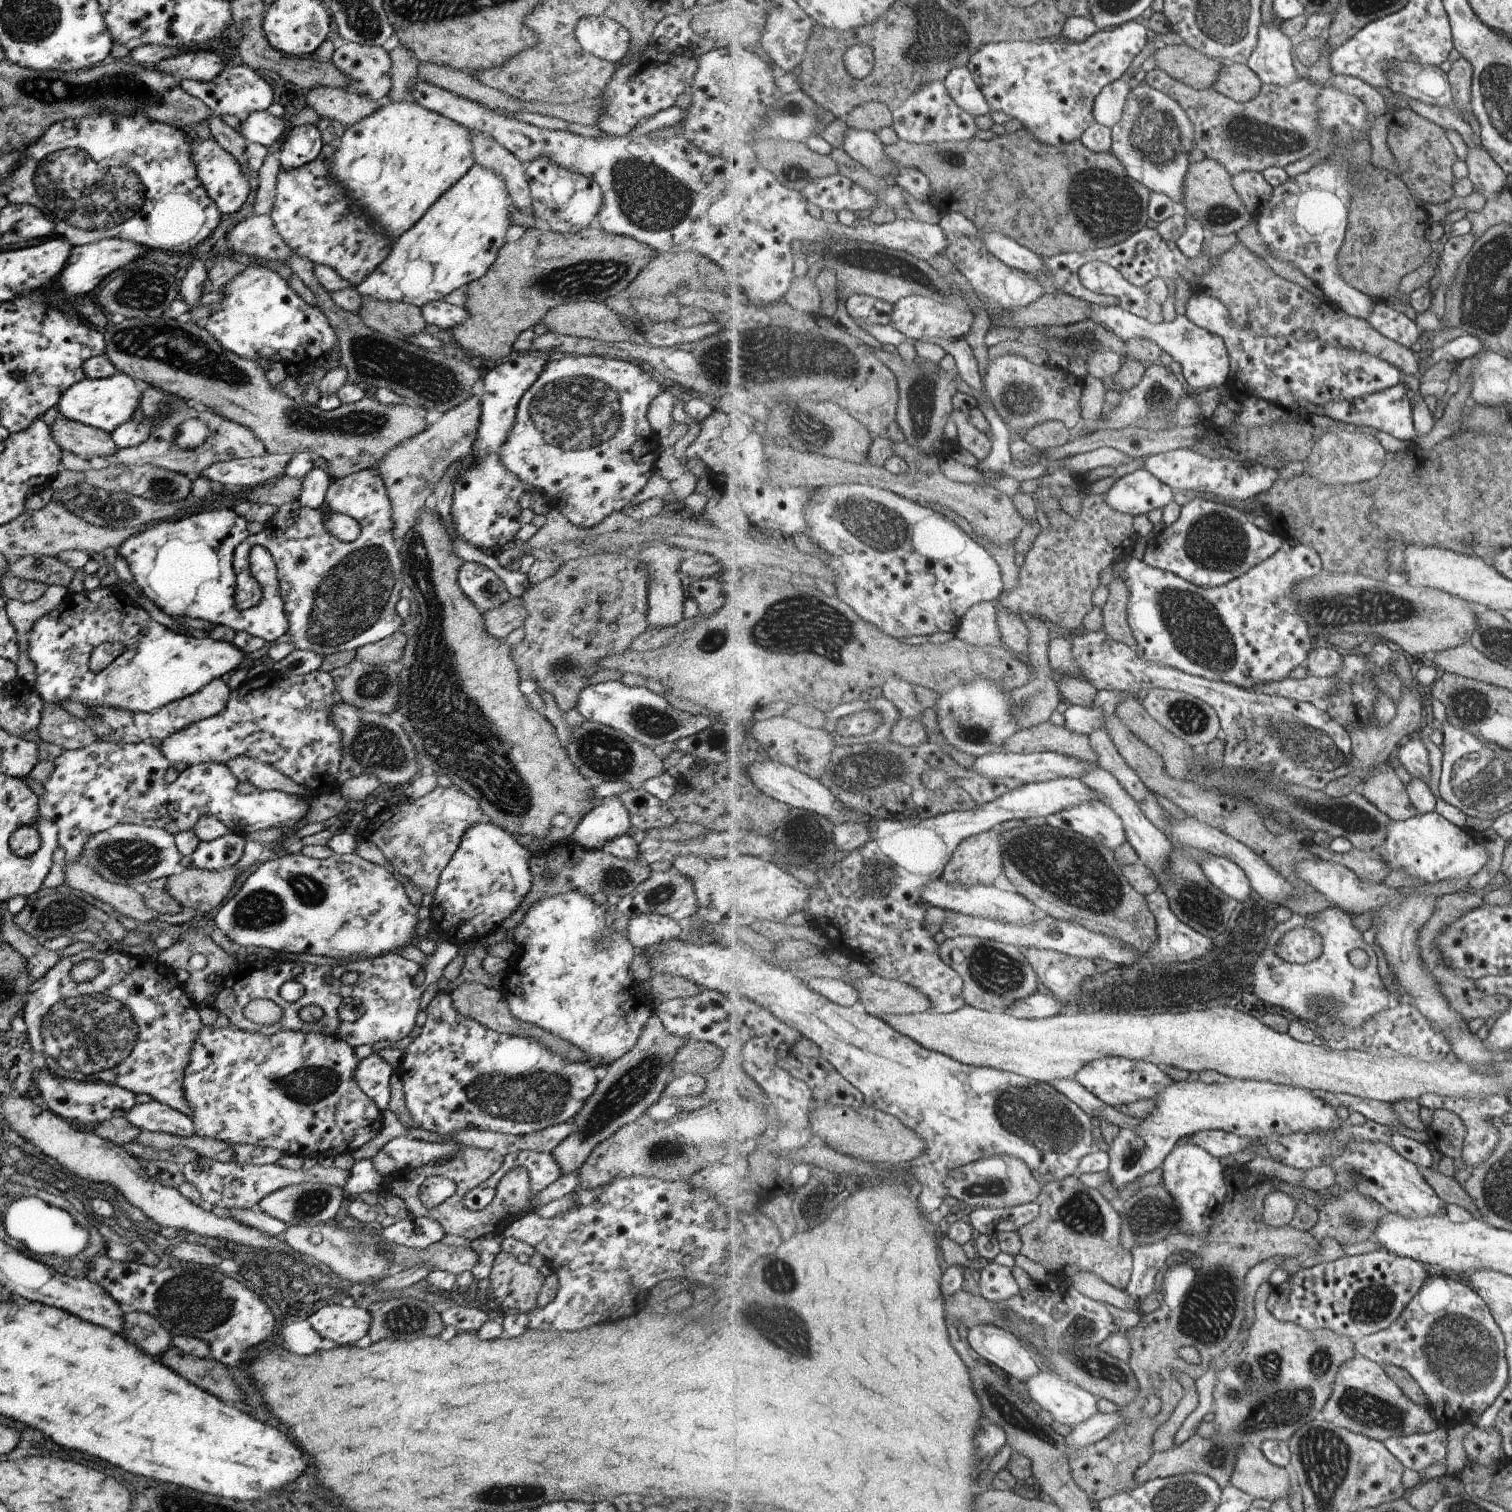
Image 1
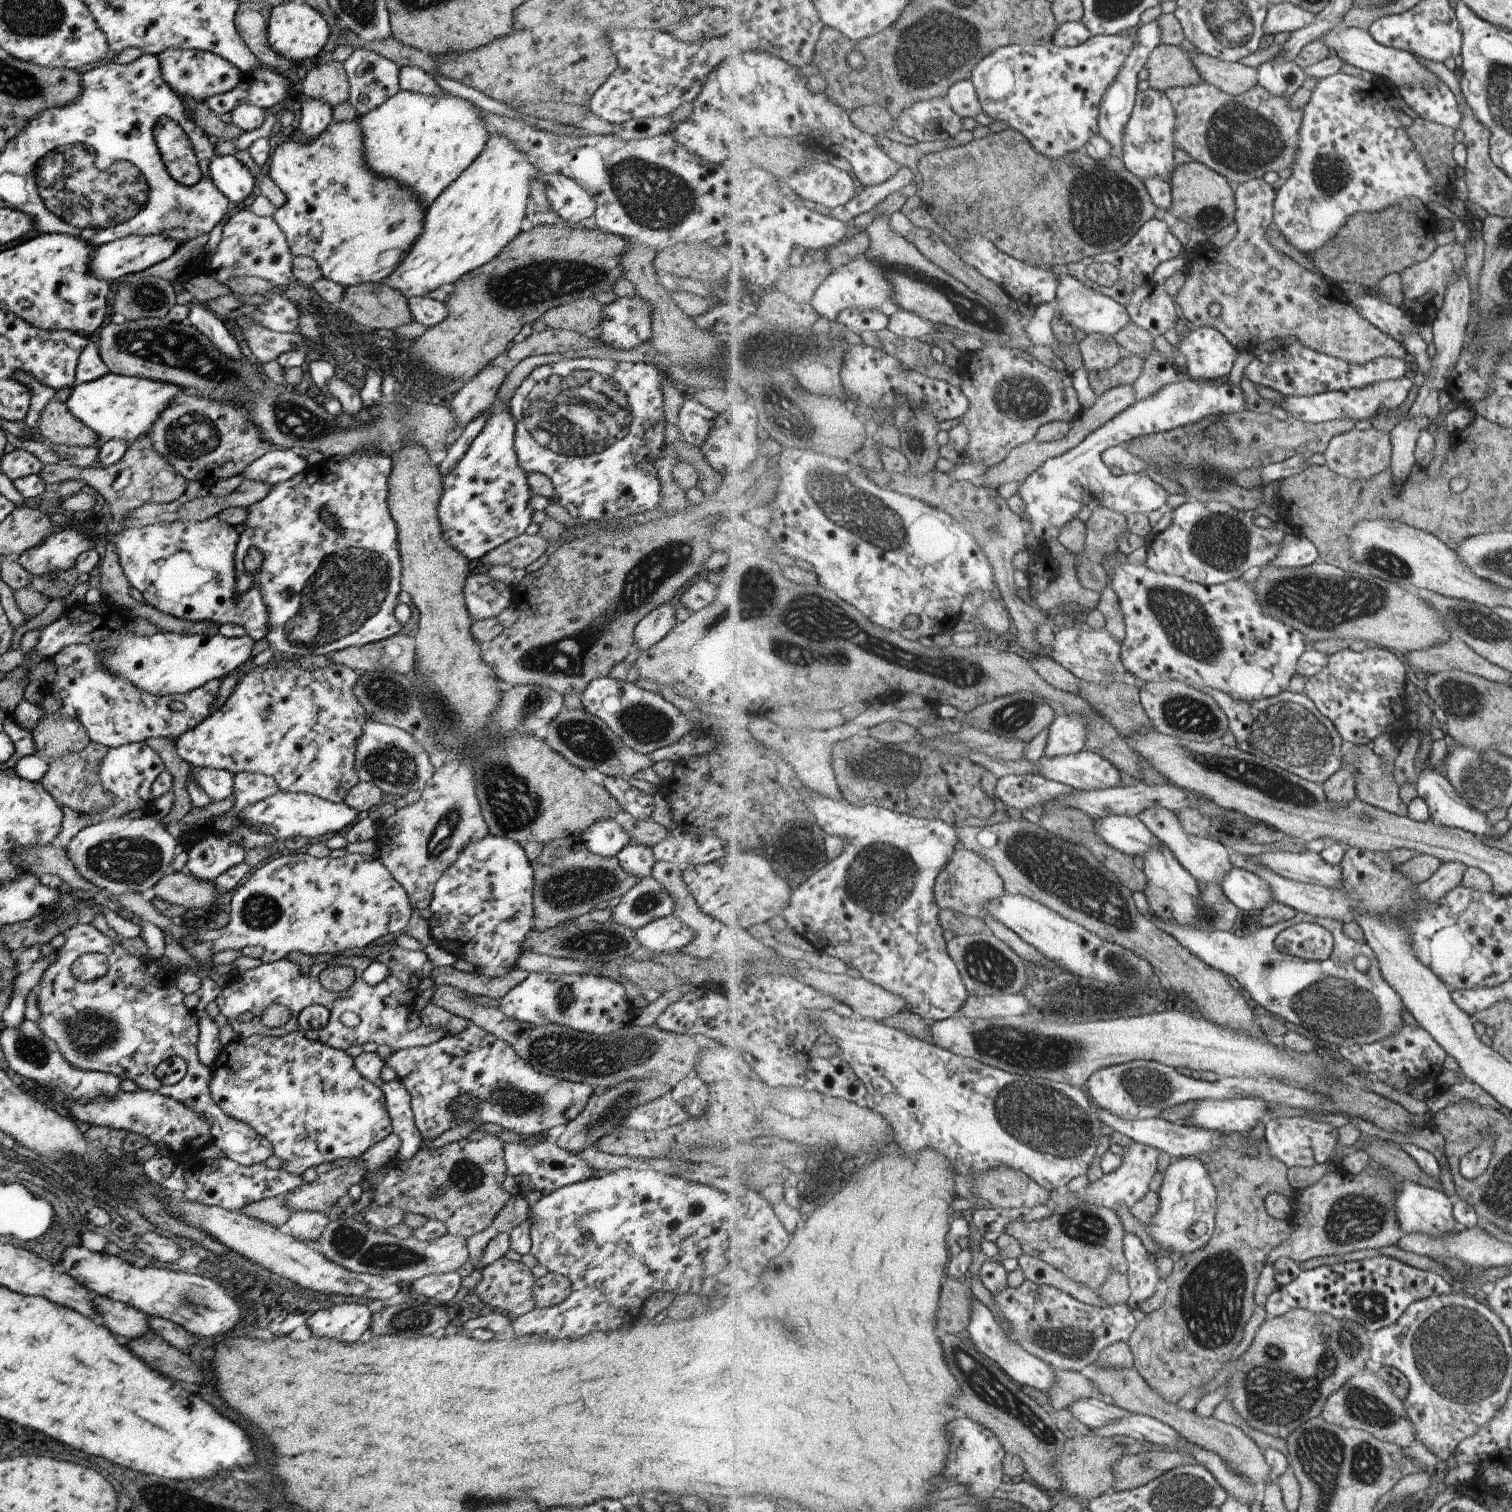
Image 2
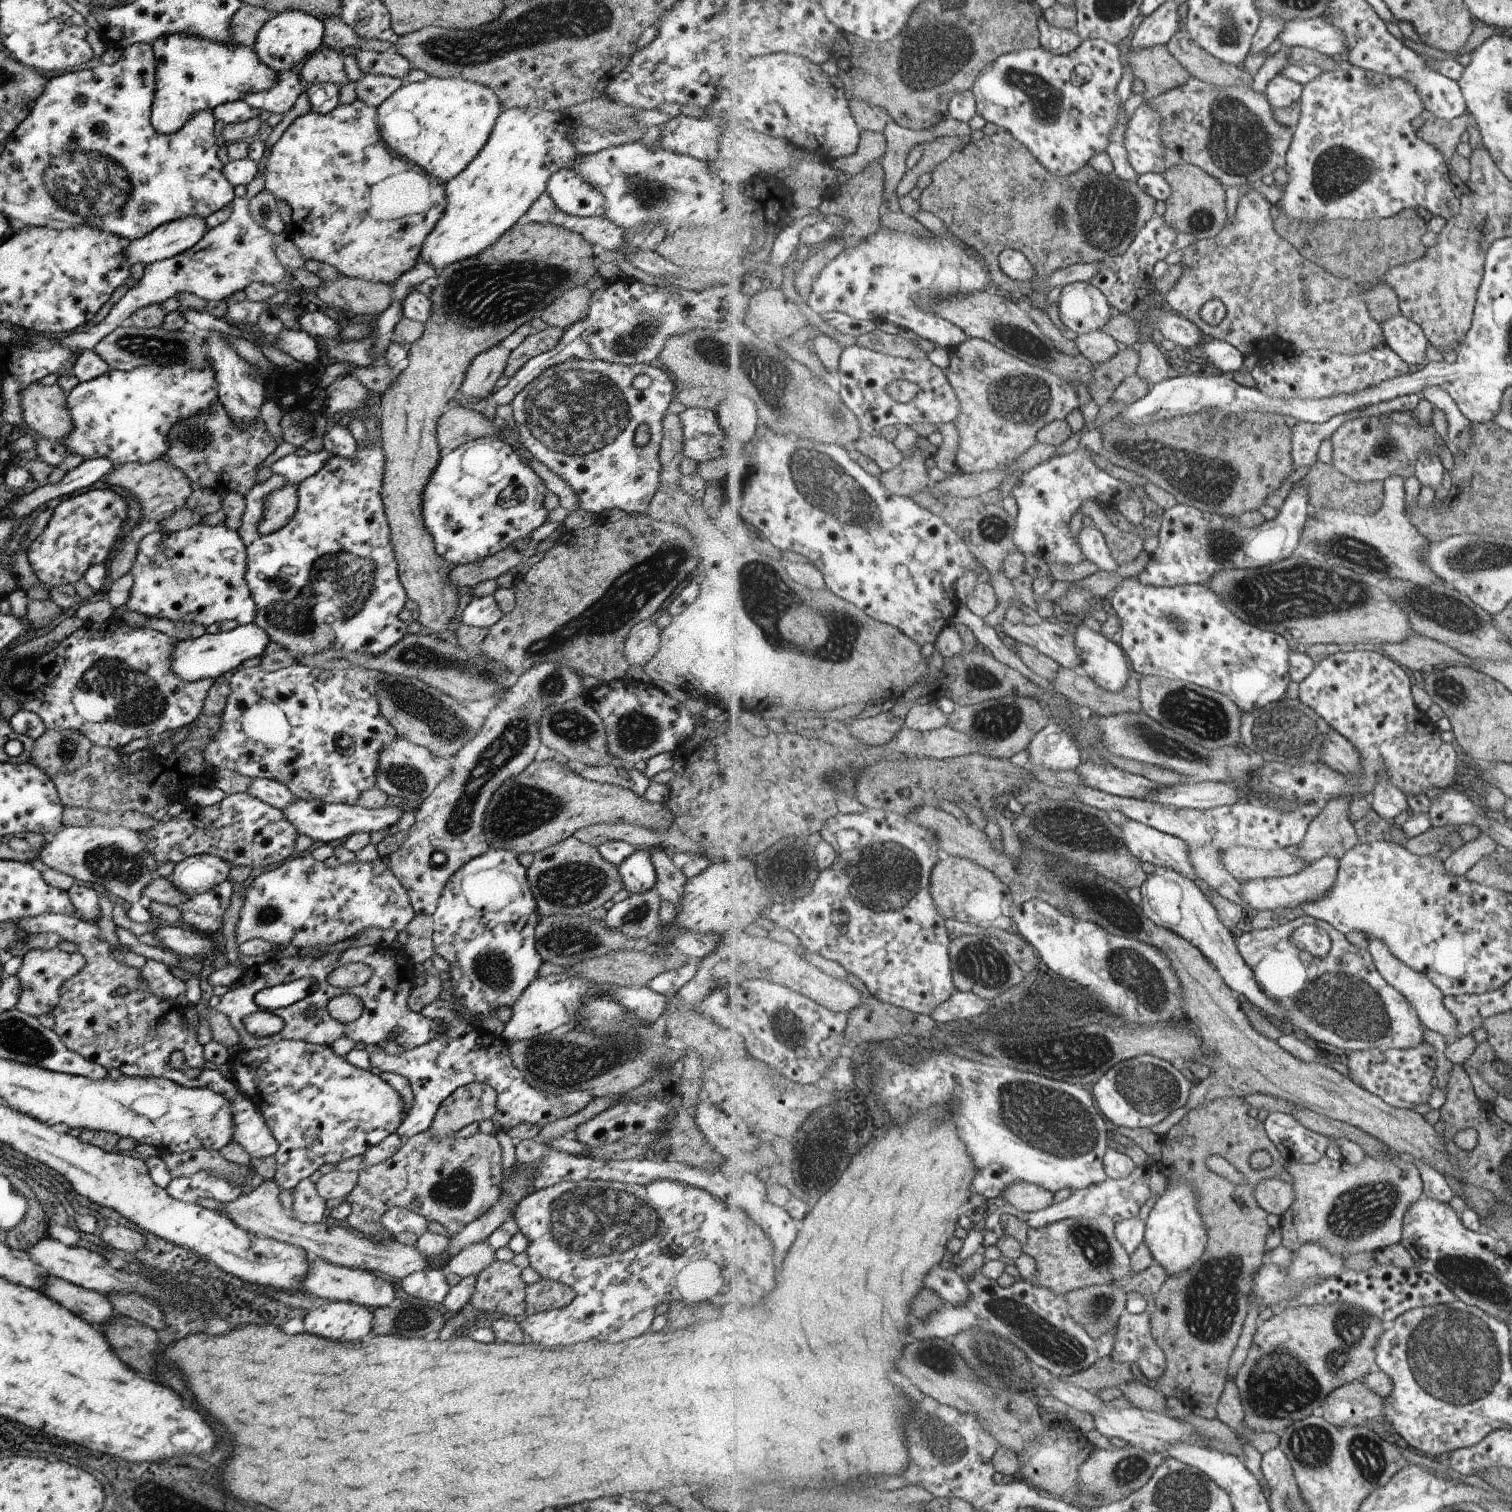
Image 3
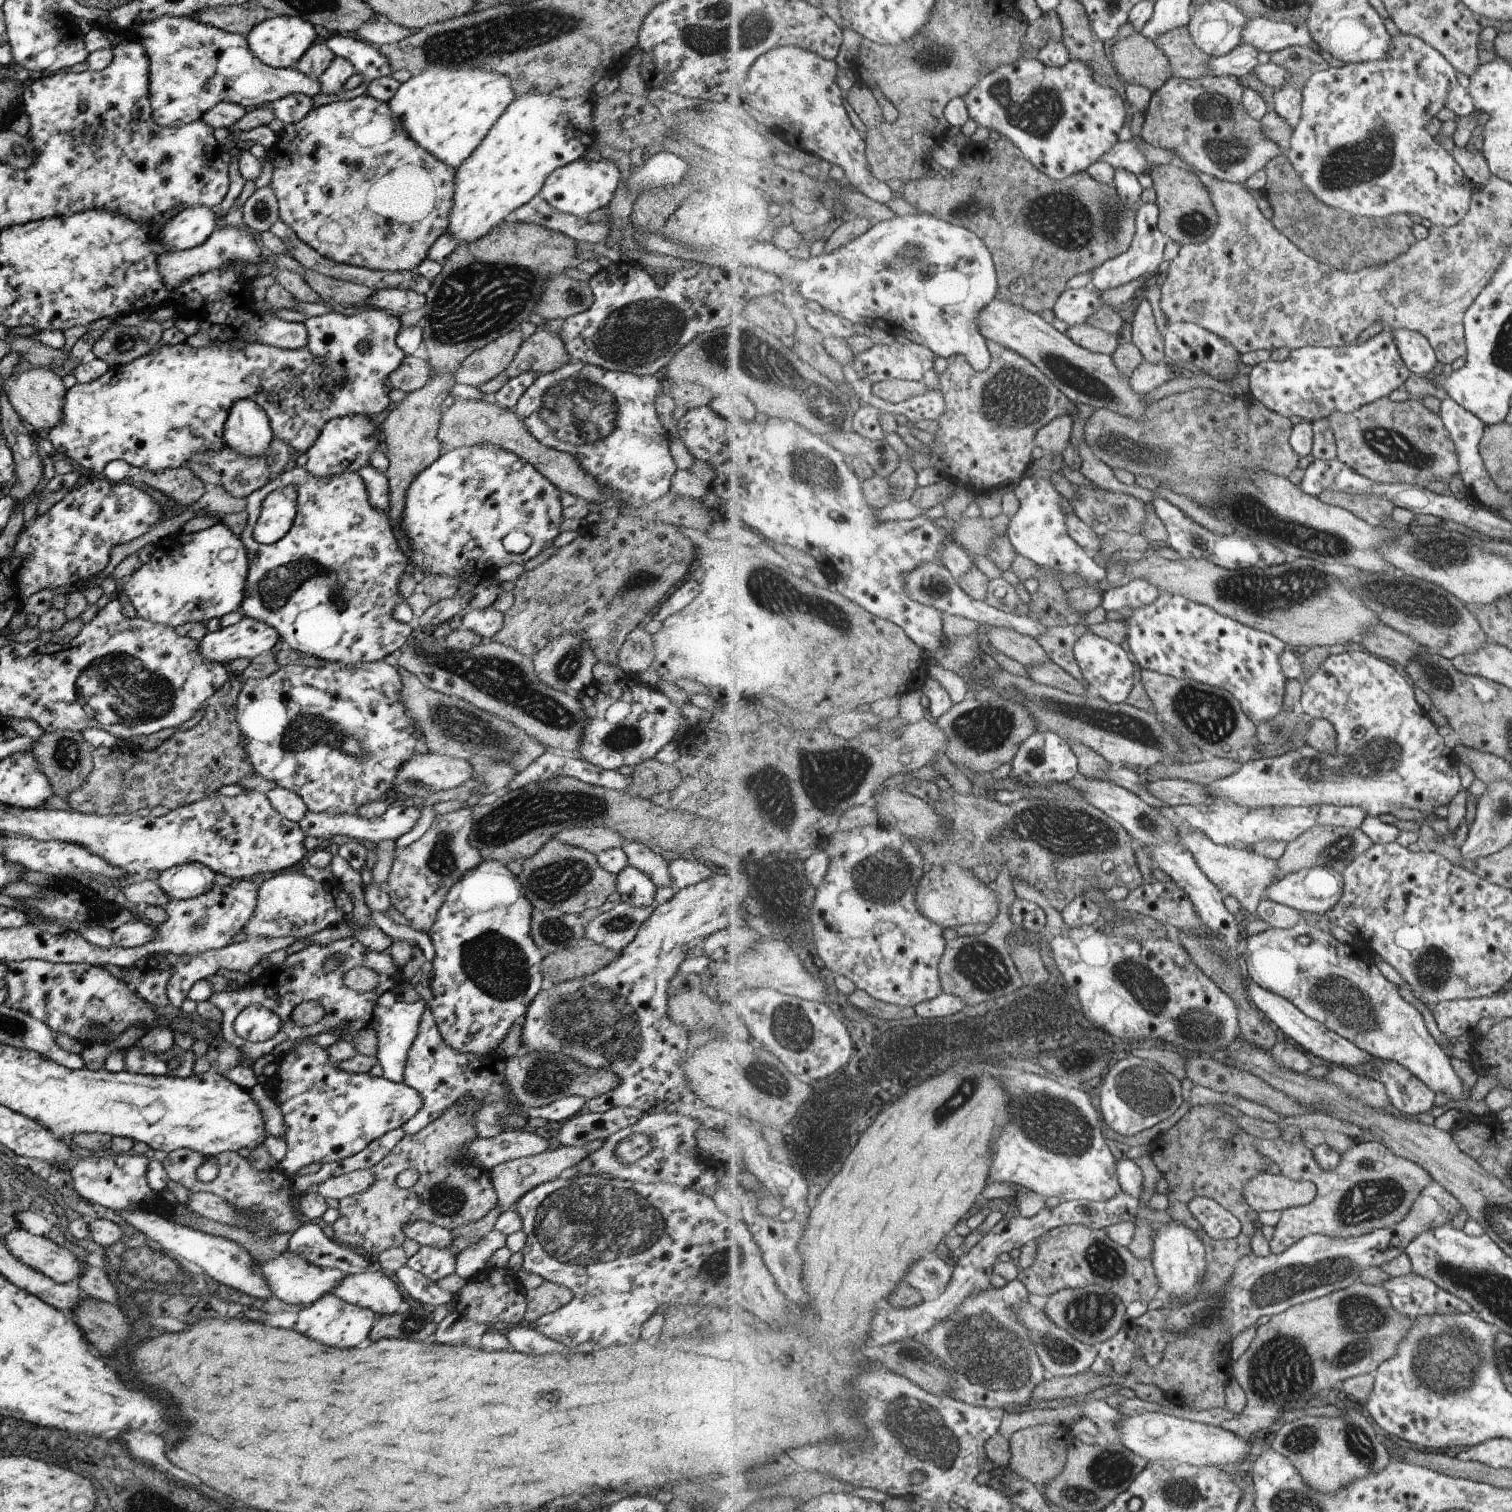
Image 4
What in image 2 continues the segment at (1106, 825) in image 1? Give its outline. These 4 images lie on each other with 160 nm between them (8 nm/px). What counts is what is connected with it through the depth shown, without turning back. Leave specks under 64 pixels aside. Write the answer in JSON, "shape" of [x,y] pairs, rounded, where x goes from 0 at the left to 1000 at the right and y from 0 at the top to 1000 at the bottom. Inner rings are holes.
{"shape":[[[733,538],[724,540],[726,553],[744,565],[757,566],[763,560],[771,560],[753,540]]]}

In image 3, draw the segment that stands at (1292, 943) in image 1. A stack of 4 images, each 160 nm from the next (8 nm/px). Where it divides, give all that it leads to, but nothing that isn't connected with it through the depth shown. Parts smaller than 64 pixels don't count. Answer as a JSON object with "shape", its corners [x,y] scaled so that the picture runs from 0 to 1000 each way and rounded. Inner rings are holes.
{"shape":[[[863,611],[858,614],[853,622],[858,624],[860,628],[866,630],[867,632],[874,635],[879,632],[882,624],[882,620],[879,619],[879,616],[870,611]]]}

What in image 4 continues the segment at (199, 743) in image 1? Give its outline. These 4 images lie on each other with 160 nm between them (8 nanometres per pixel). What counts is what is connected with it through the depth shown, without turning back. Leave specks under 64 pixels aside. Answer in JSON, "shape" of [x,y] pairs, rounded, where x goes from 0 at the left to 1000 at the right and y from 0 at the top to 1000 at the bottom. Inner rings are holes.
{"shape":[[[253,436],[245,438],[227,439],[215,437],[212,440],[188,440],[181,446],[172,449],[159,450],[160,454],[157,460],[156,477],[159,485],[163,489],[161,497],[165,502],[168,512],[175,516],[181,517],[183,521],[192,522],[199,527],[200,532],[206,538],[218,538],[218,539],[235,539],[236,535],[243,530],[251,528],[261,520],[261,515],[263,508],[272,501],[280,499],[283,497],[280,487],[275,483],[274,476],[269,472],[265,464],[266,451],[261,440],[253,438]]]}

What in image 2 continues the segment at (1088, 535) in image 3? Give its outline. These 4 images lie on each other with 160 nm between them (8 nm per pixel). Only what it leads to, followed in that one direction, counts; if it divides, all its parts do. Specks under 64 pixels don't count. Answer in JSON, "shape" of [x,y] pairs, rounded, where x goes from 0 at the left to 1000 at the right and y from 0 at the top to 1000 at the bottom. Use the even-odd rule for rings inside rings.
{"shape":[[[735,368],[729,374],[732,374],[736,384],[736,389],[741,397],[745,413],[741,436],[743,442],[753,452],[778,450],[788,454],[808,456],[819,464],[837,463],[853,457],[854,450],[858,446],[865,424],[862,418],[837,405],[827,385],[817,383],[804,388],[797,388],[781,381],[764,378],[758,372],[741,373],[737,372]]]}

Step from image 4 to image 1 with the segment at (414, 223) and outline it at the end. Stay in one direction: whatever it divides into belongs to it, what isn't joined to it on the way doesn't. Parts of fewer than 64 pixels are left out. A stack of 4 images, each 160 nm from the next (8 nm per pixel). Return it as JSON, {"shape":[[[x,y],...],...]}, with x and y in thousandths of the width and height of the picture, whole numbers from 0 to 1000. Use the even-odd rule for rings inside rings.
{"shape":[[[214,95],[207,106],[196,112],[184,112],[181,138],[177,142],[184,155],[195,169],[202,171],[208,175],[220,177],[224,184],[235,190],[257,168],[260,159],[254,157],[252,153],[249,153],[243,147],[243,144],[239,139],[229,130],[228,124],[218,118],[217,116],[218,108],[215,105],[220,103],[220,96]]]}

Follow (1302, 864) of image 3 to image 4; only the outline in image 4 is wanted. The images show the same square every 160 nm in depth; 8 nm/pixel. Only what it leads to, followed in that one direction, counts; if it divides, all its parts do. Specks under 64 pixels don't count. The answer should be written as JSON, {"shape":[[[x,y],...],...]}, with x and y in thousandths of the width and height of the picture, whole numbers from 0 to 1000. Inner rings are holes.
{"shape":[[[794,549],[786,550],[781,553],[783,560],[790,567],[794,575],[800,580],[810,591],[815,593],[820,597],[822,603],[826,604],[832,603],[833,597],[837,594],[837,588],[841,585],[845,569],[817,560],[805,559]]]}

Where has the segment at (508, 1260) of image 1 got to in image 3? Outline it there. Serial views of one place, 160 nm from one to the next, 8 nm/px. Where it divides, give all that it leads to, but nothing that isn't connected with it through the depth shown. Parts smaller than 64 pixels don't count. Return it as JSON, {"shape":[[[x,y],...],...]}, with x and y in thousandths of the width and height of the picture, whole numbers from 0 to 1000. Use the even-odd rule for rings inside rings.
{"shape":[[[327,833],[315,843],[310,862],[325,871],[328,869],[347,870],[347,852],[344,839]]]}

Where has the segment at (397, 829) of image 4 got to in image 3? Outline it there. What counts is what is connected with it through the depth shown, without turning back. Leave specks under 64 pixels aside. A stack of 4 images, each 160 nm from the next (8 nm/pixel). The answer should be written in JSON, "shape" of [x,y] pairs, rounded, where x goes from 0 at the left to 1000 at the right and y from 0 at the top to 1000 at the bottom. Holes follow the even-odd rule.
{"shape":[[[196,528],[186,537],[188,541],[195,547],[197,552],[202,552],[207,556],[214,557],[216,559],[216,557],[222,557],[222,556],[229,554],[235,551],[243,551],[244,552],[245,550],[257,548],[264,542],[264,540],[267,538],[267,536],[263,536],[261,532],[251,535],[242,535],[236,532],[213,531],[211,528],[202,530]]]}

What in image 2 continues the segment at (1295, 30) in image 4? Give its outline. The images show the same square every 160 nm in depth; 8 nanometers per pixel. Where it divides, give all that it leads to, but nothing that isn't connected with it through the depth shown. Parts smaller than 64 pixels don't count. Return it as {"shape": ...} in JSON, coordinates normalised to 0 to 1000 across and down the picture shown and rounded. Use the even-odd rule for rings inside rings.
{"shape":[[[884,18],[880,20],[880,21],[878,21],[874,26],[877,27],[877,29],[881,32],[881,35],[886,36],[890,42],[905,47],[909,52],[917,54],[924,58],[927,56],[936,57],[936,56],[946,56],[953,54],[946,46],[944,46],[940,41],[937,41],[937,38],[935,36],[911,28],[909,25],[907,24],[905,20]]]}

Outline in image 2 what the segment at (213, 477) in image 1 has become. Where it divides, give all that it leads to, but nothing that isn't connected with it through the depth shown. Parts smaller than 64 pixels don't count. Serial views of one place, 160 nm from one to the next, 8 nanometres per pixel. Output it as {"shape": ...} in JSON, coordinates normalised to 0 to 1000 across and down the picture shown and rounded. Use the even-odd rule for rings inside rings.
{"shape":[[[181,296],[180,298],[170,303],[170,304],[167,304],[158,313],[162,317],[169,317],[182,321],[196,315],[202,308],[202,304],[192,299],[192,297]]]}

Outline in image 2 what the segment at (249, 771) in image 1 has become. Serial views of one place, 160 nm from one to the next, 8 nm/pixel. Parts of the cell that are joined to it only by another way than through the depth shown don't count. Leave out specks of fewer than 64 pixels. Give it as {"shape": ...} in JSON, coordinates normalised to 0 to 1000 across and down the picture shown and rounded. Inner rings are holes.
{"shape":[[[158,511],[155,513],[153,528],[153,536],[158,537],[161,533],[171,530],[173,528],[177,528],[184,524],[181,515],[171,511]]]}

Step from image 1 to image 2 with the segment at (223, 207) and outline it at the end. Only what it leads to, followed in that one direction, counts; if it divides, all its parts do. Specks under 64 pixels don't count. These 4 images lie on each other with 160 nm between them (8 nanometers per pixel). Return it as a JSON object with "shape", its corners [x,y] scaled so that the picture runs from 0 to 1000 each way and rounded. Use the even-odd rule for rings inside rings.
{"shape":[[[142,103],[138,107],[138,115],[141,123],[146,127],[146,130],[149,130],[152,137],[161,134],[169,122],[166,114],[152,103]]]}

